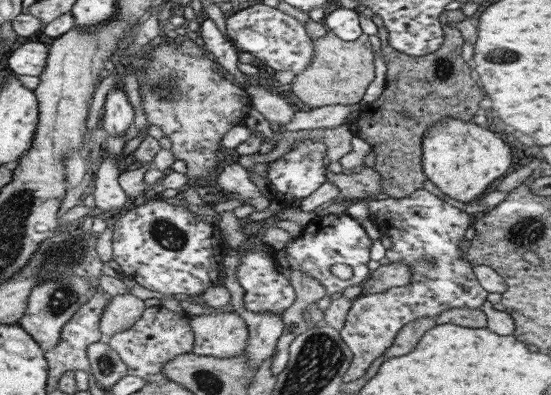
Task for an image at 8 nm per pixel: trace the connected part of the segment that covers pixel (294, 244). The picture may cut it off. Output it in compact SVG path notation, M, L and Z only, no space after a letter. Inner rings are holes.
M345 213L317 216L302 228L296 239L293 238L286 244L287 263L289 268L293 267L307 277L313 277L323 287L327 297L334 297L341 295L346 287L359 285L362 283L361 281L367 279L367 275L369 275L367 261L369 261L371 241L360 221ZM337 263L351 267L352 276L349 280L340 280L329 271L329 267L337 265Z

